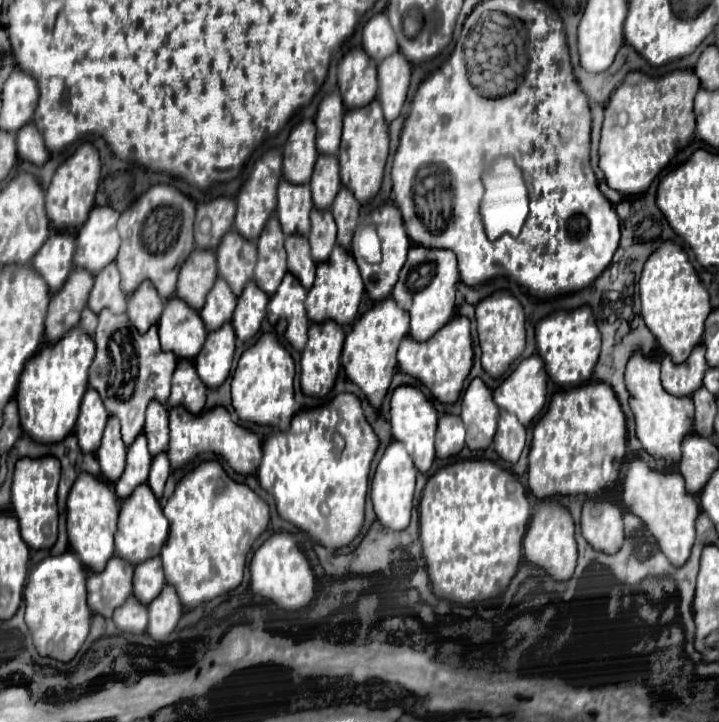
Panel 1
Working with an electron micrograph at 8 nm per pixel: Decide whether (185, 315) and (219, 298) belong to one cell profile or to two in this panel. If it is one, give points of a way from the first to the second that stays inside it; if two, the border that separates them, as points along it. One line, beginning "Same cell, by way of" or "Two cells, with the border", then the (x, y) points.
Two cells, with the border (199, 310), (199, 314), (201, 315), (202, 321), (205, 323), (206, 329), (209, 332)

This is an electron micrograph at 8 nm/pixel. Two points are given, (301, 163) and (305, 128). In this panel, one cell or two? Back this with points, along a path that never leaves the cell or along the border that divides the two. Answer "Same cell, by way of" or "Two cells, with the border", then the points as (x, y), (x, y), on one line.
Same cell, by way of (308, 151)

